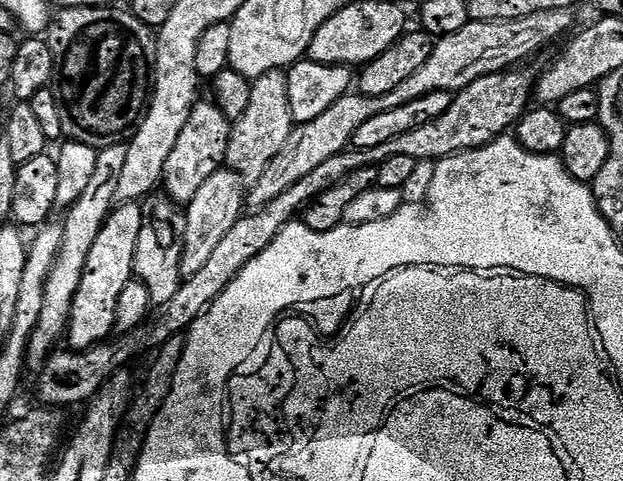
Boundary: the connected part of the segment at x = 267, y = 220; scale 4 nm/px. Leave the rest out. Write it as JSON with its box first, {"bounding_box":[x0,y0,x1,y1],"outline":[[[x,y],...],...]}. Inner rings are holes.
{"bounding_box":[39,69,534,409],"outline":[[[509,69],[478,77],[478,81],[455,92],[450,109],[446,109],[442,117],[418,129],[410,129],[410,133],[402,133],[402,137],[394,137],[394,141],[374,145],[374,149],[340,151],[327,161],[322,161],[322,165],[318,165],[314,173],[306,173],[306,177],[302,177],[298,185],[286,189],[286,193],[270,201],[270,205],[241,215],[234,229],[230,229],[230,233],[226,233],[226,237],[222,237],[221,243],[214,248],[214,253],[207,259],[204,268],[187,276],[180,284],[178,293],[174,293],[174,298],[165,307],[159,308],[141,327],[117,334],[111,341],[99,343],[97,347],[87,347],[84,351],[57,350],[39,372],[39,402],[45,408],[59,409],[69,409],[74,403],[87,404],[103,389],[112,375],[132,363],[130,361],[135,355],[140,355],[143,351],[155,352],[168,339],[175,335],[184,335],[188,328],[194,325],[194,321],[228,288],[236,275],[242,273],[242,269],[246,269],[246,265],[250,265],[250,261],[254,261],[254,257],[258,257],[258,253],[262,253],[262,249],[266,249],[270,241],[278,237],[278,233],[282,233],[287,223],[293,222],[295,215],[292,214],[295,211],[297,214],[311,199],[318,197],[318,193],[334,189],[334,185],[350,177],[350,173],[363,167],[376,167],[386,161],[386,157],[414,157],[418,161],[447,159],[449,155],[457,155],[459,151],[473,151],[475,147],[485,147],[487,143],[511,132],[525,111],[529,110],[534,99],[534,75],[520,70],[524,69]]]}

